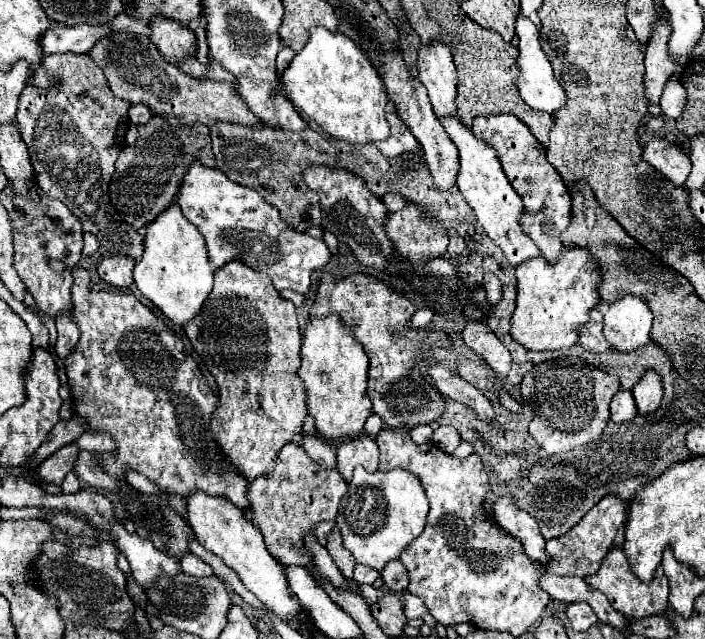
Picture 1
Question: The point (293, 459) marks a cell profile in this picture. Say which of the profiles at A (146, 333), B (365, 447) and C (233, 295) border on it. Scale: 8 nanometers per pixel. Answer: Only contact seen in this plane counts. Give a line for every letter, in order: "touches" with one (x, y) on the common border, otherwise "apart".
A: touches (247, 498)
B: touches (341, 475)
C: touches (274, 462)

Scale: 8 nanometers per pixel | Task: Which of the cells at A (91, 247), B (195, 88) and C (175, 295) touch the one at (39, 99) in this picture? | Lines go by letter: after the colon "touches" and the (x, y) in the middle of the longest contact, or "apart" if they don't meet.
A: touches (96, 237)
B: touches (107, 80)
C: touches (142, 249)

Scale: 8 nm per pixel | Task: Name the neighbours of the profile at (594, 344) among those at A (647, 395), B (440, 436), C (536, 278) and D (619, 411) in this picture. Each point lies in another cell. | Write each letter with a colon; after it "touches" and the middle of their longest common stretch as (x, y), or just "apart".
A: apart
B: apart
C: touches (586, 322)
D: apart

